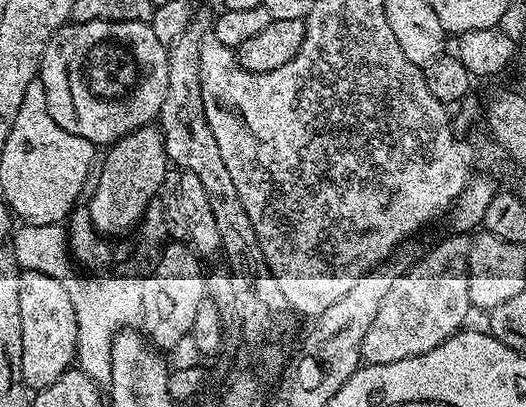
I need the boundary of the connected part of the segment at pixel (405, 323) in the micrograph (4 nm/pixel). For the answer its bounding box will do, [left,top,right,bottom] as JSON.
[361,233,471,364]

